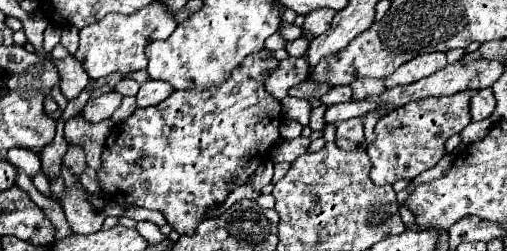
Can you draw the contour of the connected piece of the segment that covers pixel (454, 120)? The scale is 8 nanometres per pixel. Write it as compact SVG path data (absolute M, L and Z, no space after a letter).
M460 91L448 97L426 97L422 101L412 101L390 115L382 117L376 127L376 139L366 149L372 169L370 179L374 185L392 185L398 179L414 179L422 171L434 167L446 153L444 143L454 133L460 133L470 121L470 99L476 91Z

